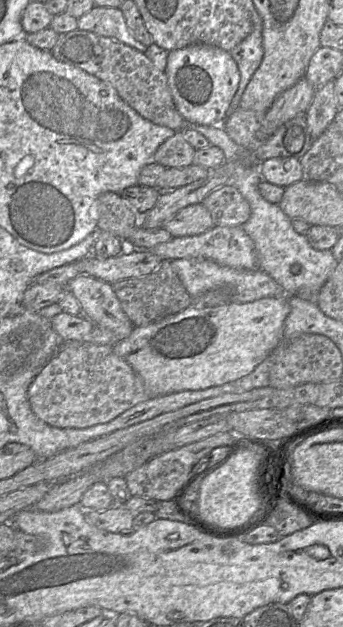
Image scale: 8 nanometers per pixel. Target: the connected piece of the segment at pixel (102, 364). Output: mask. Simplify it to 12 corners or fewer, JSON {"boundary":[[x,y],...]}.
{"boundary":[[66,341],[28,400],[58,428],[151,398],[109,345]]}

